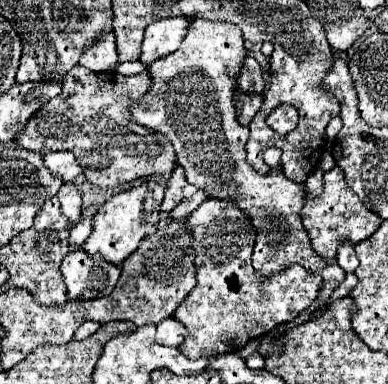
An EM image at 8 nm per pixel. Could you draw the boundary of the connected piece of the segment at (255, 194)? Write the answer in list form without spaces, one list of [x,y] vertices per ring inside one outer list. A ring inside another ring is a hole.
[[[196,18],[190,22],[180,48],[148,66],[152,74],[152,90],[134,102],[130,112],[134,122],[168,136],[174,144],[178,164],[186,172],[188,184],[204,190],[208,198],[222,198],[248,214],[252,226],[256,228],[254,270],[262,278],[270,278],[290,264],[300,264],[310,274],[322,276],[324,282],[312,306],[300,312],[300,316],[288,322],[288,326],[272,330],[260,338],[256,352],[268,356],[284,352],[278,340],[292,328],[306,322],[314,310],[322,308],[346,274],[338,264],[326,264],[310,246],[310,238],[298,214],[304,202],[304,184],[290,182],[280,170],[262,176],[246,162],[244,146],[248,140],[248,128],[242,128],[236,120],[238,114],[234,106],[234,96],[238,94],[234,90],[234,76],[238,76],[244,58],[246,48],[238,26]]]

